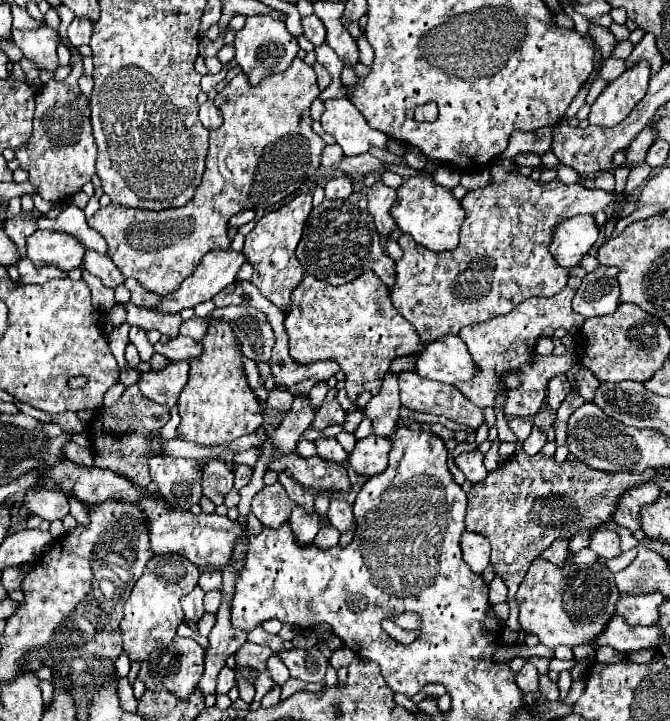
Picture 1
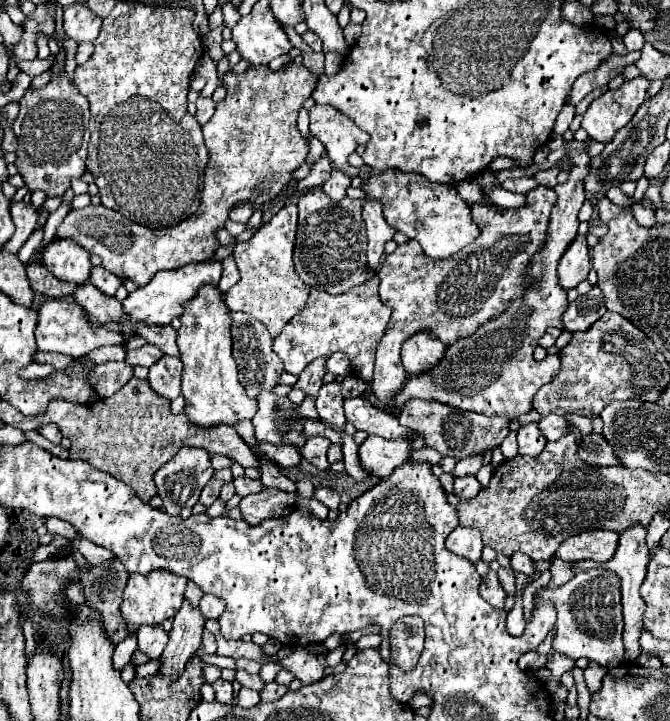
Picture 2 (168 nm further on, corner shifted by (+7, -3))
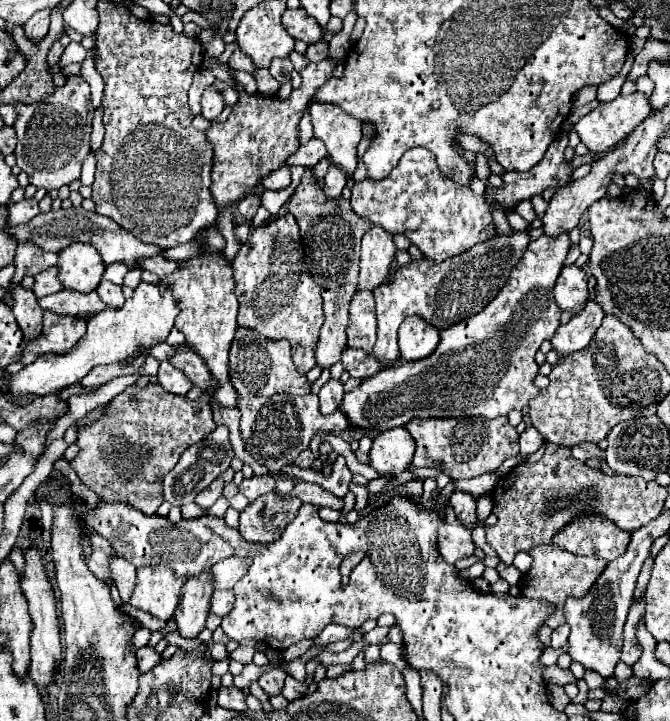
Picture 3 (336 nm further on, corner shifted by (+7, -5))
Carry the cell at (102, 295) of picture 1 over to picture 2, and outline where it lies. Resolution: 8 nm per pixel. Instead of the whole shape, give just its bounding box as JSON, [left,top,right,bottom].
[26,262,76,298]

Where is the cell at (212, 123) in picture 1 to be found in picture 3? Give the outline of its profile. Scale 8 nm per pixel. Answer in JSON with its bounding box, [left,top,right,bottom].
[200,88,224,120]

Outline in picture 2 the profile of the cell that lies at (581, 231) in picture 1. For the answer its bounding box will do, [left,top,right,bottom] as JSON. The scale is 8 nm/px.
[558,236,590,290]

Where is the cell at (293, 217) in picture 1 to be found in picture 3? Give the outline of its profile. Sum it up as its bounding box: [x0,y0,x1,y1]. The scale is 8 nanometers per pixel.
[232,212,324,376]

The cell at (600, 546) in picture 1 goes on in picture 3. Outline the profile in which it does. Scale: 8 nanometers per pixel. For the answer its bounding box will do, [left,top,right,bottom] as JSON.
[554,516,630,562]

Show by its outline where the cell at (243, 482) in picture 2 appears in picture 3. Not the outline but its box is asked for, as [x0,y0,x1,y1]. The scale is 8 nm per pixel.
[238,476,274,502]

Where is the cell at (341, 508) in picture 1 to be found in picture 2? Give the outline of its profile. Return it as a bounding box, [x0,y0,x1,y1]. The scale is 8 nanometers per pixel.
[314,486,340,510]

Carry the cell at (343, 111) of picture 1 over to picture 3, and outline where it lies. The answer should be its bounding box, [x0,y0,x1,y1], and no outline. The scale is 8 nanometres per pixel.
[310,102,362,176]

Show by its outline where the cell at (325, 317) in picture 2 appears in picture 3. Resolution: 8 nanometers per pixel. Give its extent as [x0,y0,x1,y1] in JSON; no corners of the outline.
[346,290,376,356]

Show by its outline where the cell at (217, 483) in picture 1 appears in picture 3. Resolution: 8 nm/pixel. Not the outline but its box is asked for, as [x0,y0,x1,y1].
[196,468,234,508]

